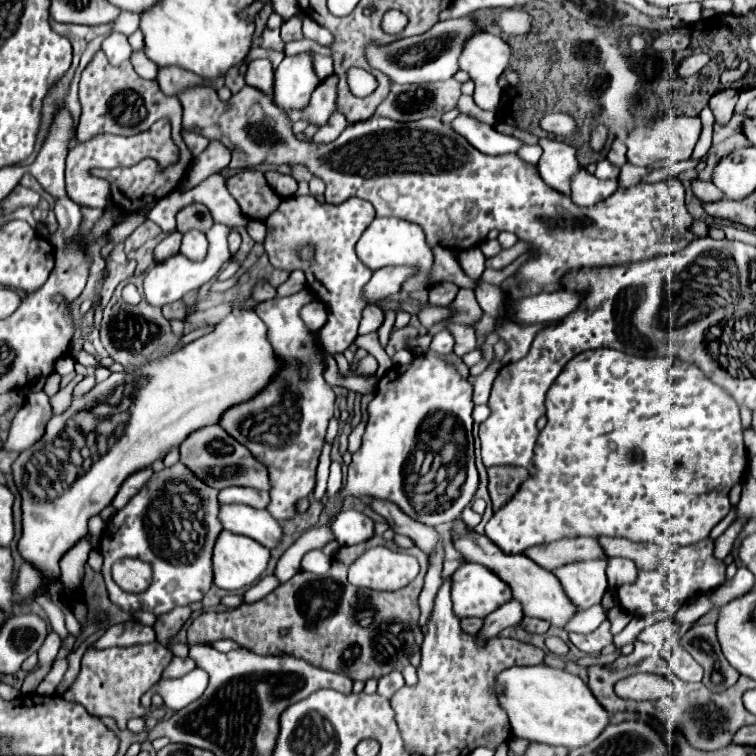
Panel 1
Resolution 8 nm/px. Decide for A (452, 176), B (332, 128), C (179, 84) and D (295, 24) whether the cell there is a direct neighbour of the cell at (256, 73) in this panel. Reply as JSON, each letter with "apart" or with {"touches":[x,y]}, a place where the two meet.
{"A":{"touches":[259,89]},"B":"apart","C":"apart","D":"apart"}

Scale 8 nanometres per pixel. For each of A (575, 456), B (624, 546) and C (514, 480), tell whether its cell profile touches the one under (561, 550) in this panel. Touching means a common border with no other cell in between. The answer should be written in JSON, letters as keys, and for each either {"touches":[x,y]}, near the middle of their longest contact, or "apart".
{"A":{"touches":[561,539]},"B":{"touches":[602,547]},"C":"apart"}

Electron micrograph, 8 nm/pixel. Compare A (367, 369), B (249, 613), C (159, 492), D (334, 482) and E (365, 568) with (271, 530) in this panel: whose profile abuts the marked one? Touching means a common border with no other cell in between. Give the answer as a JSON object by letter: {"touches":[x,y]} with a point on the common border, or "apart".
{"A":"apart","B":"apart","C":{"touches":[219,518]},"D":"apart","E":"apart"}

